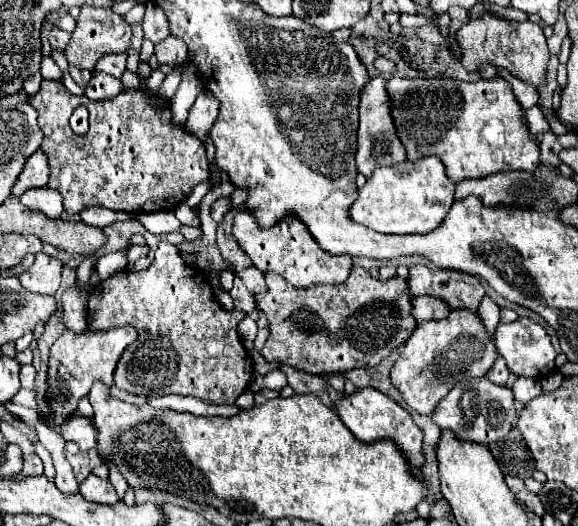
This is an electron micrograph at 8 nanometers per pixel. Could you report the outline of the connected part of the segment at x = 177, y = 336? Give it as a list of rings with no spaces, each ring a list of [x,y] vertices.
[[[167,241],[159,243],[155,253],[155,261],[145,271],[123,269],[109,279],[95,285],[95,293],[91,289],[87,299],[87,329],[89,331],[105,331],[111,327],[131,325],[137,329],[137,339],[123,351],[117,369],[115,369],[115,385],[133,395],[141,397],[161,397],[161,395],[191,395],[211,403],[235,403],[235,399],[249,389],[253,383],[253,359],[245,351],[237,323],[245,317],[245,313],[233,309],[225,311],[215,299],[213,287],[203,271],[195,271],[185,265],[179,249]]]

